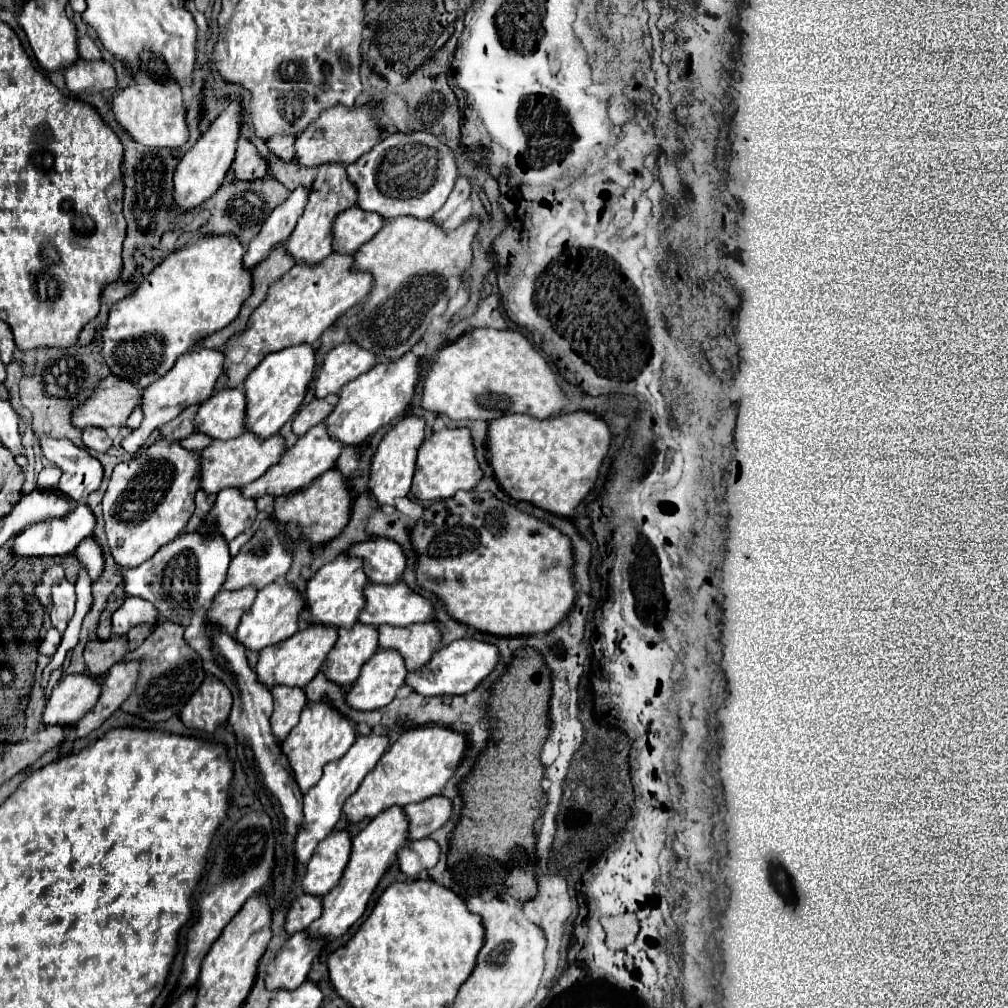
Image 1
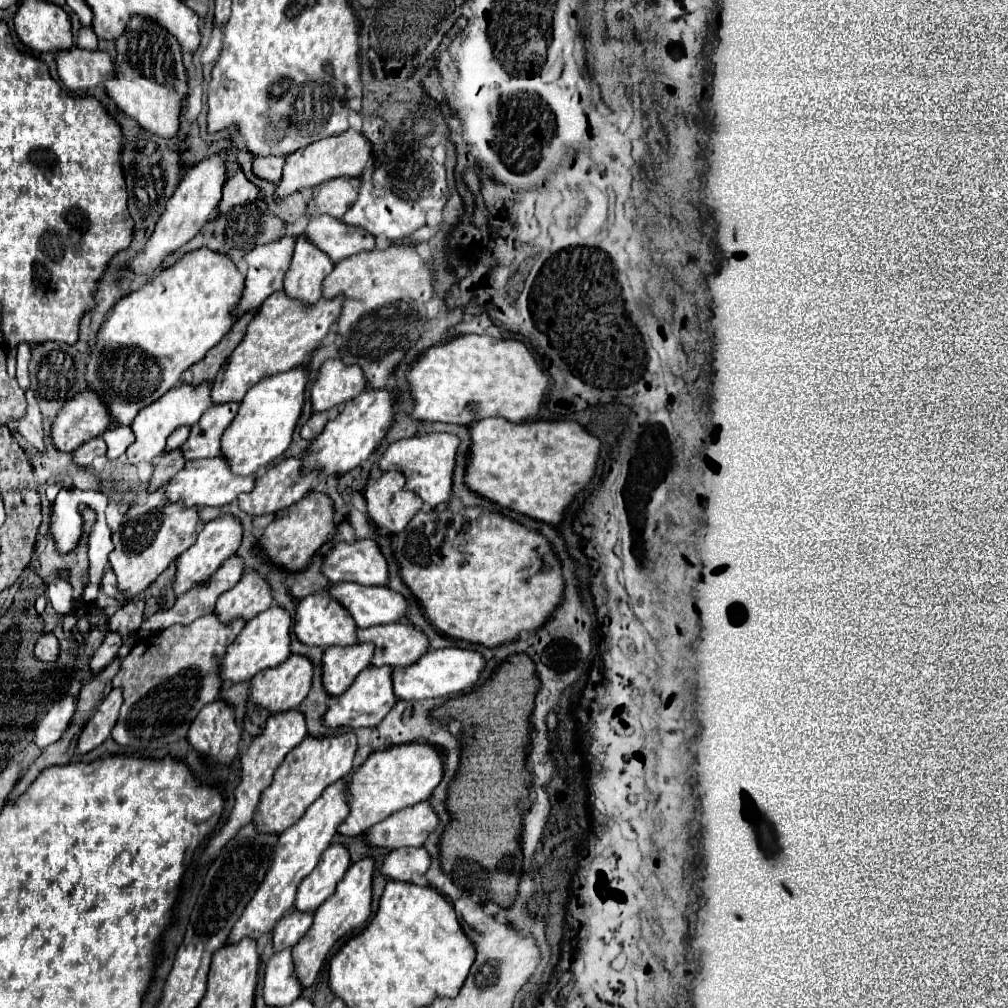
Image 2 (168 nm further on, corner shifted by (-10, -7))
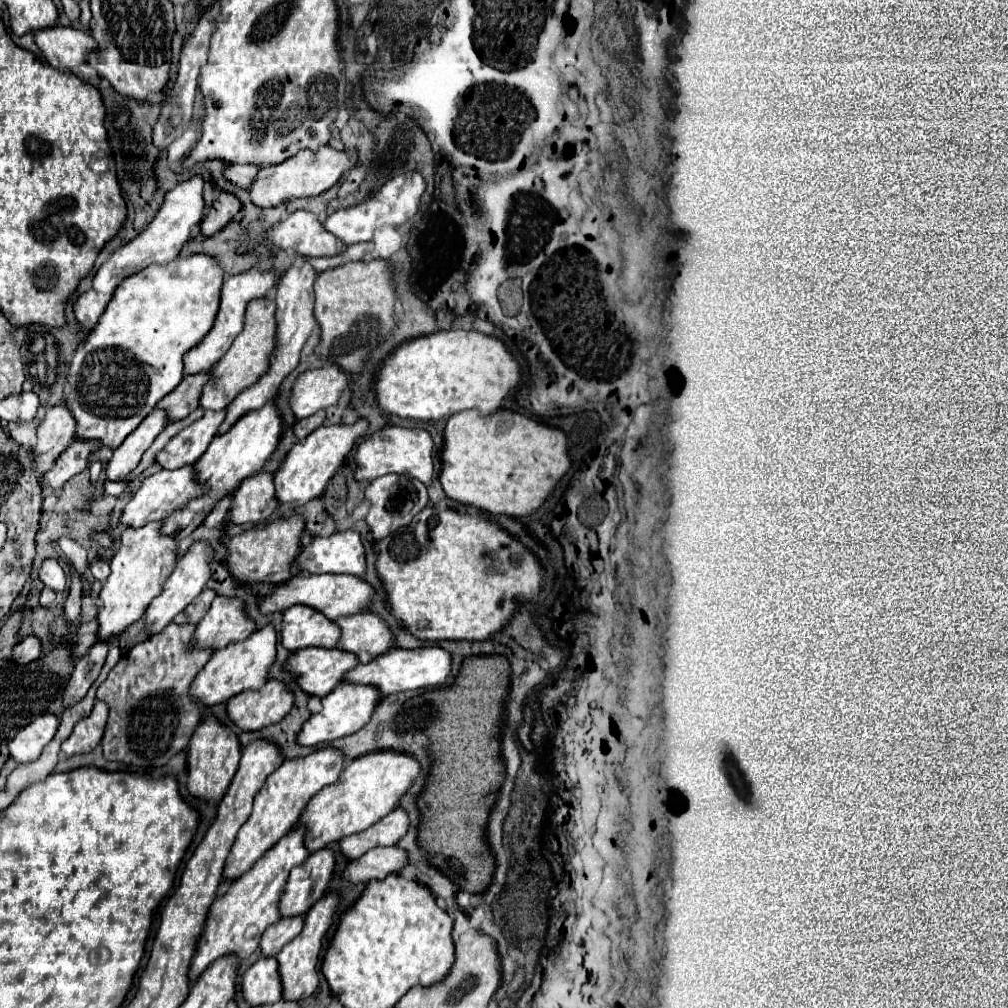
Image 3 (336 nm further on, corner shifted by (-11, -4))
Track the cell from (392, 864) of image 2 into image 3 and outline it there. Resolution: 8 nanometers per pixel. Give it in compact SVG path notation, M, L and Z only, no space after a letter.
M375 847L367 851L367 855L351 861L343 871L343 877L353 883L383 879L389 873L399 873L405 863L409 863L407 851L399 847Z

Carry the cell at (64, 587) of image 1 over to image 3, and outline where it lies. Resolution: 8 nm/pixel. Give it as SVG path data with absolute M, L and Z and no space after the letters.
M55 559L43 561L43 567L39 571L39 579L45 583L45 587L53 589L55 593L63 593L63 589L65 589L65 573Z

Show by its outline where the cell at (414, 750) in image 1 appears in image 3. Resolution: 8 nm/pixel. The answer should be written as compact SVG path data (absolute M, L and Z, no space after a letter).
M375 751L353 759L345 767L343 775L335 783L323 787L305 807L299 825L303 823L307 827L307 847L311 851L323 849L333 841L359 833L381 821L395 807L399 807L401 797L413 787L419 773L421 763L401 751Z

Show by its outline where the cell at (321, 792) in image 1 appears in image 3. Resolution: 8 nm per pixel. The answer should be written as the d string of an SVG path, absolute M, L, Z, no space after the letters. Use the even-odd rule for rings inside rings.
M293 827L287 835L283 835L247 873L243 873L231 891L219 899L219 903L211 905L207 925L203 931L203 941L199 941L197 955L191 963L189 975L191 981L197 981L199 975L217 959L227 953L235 953L239 959L249 957L257 947L263 931L281 919L279 915L279 901L285 891L289 871L293 867L299 867L307 861L311 851L305 845L307 829L305 827ZM253 931L253 933L251 933Z

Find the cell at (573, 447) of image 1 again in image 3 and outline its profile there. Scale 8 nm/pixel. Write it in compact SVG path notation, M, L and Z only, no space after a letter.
M501 409L497 411L495 415L491 417L479 417L475 411L461 411L461 413L455 413L449 417L447 425L445 425L445 449L443 449L443 469L441 469L441 485L447 493L447 497L455 499L455 501L461 501L465 505L473 505L481 511L487 511L487 513L493 513L493 515L513 515L513 517L527 517L531 513L535 513L545 501L547 497L553 493L553 489L557 487L559 479L571 469L571 457L569 457L569 449L567 449L567 437L561 429L557 427L549 427L549 425L543 425L543 423L537 423L521 413L515 413L515 411L507 411L507 409Z

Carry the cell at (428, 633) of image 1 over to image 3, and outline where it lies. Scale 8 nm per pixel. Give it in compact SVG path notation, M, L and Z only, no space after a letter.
M371 611L367 615L351 615L351 619L337 619L337 625L343 631L337 649L355 653L361 663L369 663L397 647L395 633Z

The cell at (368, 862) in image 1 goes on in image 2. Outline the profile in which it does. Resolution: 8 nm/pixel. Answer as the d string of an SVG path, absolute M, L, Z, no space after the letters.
M364 858L356 864L352 864L348 868L348 872L344 874L344 878L338 882L336 892L320 906L314 910L314 924L308 930L308 934L304 934L302 942L298 942L292 948L292 958L296 964L296 978L302 984L302 988L310 988L324 964L324 958L328 956L328 952L332 950L332 946L346 936L350 930L358 928L360 924L364 924L370 916L370 904L372 904L372 868L374 862L372 858Z

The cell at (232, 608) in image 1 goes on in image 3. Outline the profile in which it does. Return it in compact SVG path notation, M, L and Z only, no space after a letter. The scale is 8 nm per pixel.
M169 623L161 633L133 645L125 651L119 663L111 669L105 683L97 689L97 699L109 705L109 723L103 735L103 755L109 761L123 761L125 765L135 767L161 767L165 765L175 753L187 747L195 727L201 721L201 703L191 697L191 683L195 675L205 667L207 659L213 655L211 649L193 649L191 639L195 633L195 625L177 625Z

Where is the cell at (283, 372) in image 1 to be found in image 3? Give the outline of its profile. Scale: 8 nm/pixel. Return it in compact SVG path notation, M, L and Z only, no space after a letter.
M269 399L261 409L255 409L251 413L245 413L239 417L239 421L223 435L217 435L211 441L211 447L197 459L195 467L201 471L201 483L207 485L211 491L203 499L191 501L191 505L175 511L173 515L163 519L163 533L173 533L185 529L195 513L201 513L205 507L215 507L223 497L231 495L233 489L239 487L239 483L263 469L267 459L275 453L279 439L283 433L283 417L279 413L279 407L275 405L275 399Z

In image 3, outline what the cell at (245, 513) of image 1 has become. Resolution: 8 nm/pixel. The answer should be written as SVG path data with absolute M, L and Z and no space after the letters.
M195 541L189 551L177 561L175 571L171 573L171 577L167 579L161 595L157 595L149 607L147 607L147 627L153 633L163 631L163 627L167 627L175 615L179 615L207 585L207 581L211 579L211 561L215 557L215 549L209 541Z

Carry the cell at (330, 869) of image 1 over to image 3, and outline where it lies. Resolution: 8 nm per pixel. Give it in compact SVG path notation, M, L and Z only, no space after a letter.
M319 849L311 853L311 859L303 867L295 867L289 875L283 899L279 903L283 917L305 915L313 903L317 903L333 877L335 855L331 849Z

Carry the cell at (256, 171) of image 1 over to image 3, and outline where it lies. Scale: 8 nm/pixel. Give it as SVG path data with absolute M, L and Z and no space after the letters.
M223 191L211 205L209 213L205 215L203 223L201 223L201 233L205 237L217 233L219 229L223 229L237 213L241 211L241 201L237 199L237 195Z

